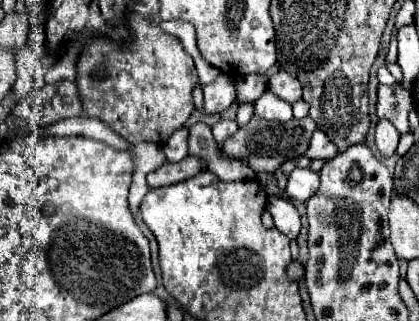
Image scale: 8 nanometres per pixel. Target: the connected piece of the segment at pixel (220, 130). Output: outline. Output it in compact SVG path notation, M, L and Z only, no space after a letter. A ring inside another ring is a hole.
M221 119L219 123L213 125L213 137L215 137L215 141L217 141L219 147L221 147L223 141L229 137L229 133L235 133L235 131L237 131L237 123L235 123L235 121L225 121L225 119Z

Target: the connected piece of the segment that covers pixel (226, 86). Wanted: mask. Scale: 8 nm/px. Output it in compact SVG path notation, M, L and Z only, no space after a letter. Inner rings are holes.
M219 75L211 85L203 87L203 113L207 113L207 115L225 111L233 101L235 101L235 83L229 75Z

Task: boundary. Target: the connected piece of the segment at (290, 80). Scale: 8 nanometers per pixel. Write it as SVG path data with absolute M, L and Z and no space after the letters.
M279 71L277 75L269 77L269 91L287 103L295 103L301 99L299 81L295 77L291 77L287 71Z

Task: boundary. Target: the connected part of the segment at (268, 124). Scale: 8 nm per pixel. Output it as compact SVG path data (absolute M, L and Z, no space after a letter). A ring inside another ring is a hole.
M251 119L245 127L239 127L235 137L229 137L221 151L229 157L241 159L245 165L249 165L255 175L259 173L275 173L275 169L289 159L295 159L299 155L307 153L307 145L311 141L311 133L315 131L315 123L305 119L291 119L285 123L277 121L263 121L263 119Z

